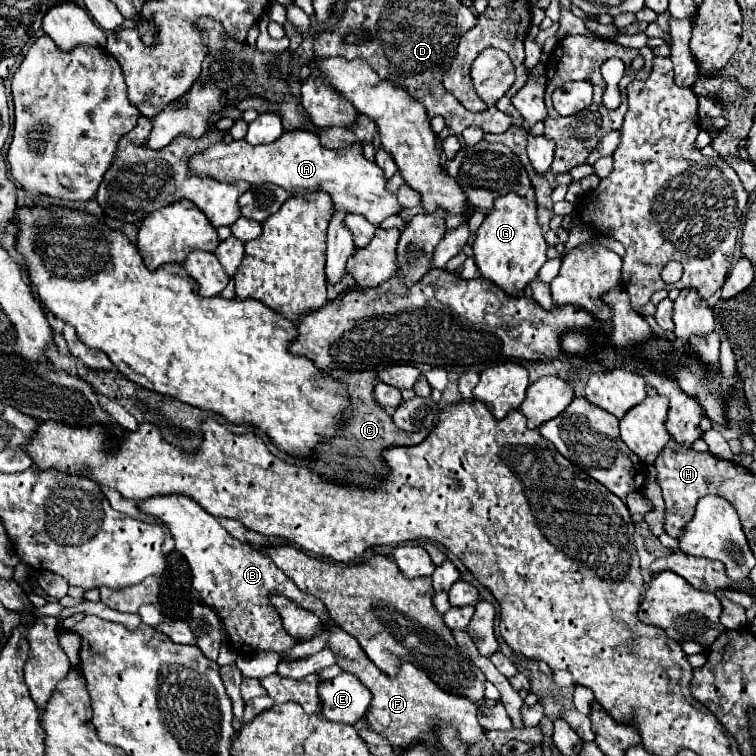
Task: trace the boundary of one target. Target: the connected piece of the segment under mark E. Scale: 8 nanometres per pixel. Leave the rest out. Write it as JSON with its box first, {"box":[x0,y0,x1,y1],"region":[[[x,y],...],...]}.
{"box":[319,673,369,725],"region":[[[341,673],[335,679],[323,681],[319,685],[321,699],[321,715],[327,721],[355,725],[365,717],[365,709],[369,709],[369,689],[361,687],[353,675]]]}

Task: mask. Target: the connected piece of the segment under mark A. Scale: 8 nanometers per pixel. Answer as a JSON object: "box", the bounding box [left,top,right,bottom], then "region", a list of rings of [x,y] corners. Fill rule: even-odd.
{"box":[189,131,405,227],"region":[[[291,131],[283,133],[277,141],[269,145],[249,145],[243,141],[233,143],[215,143],[201,155],[193,155],[189,167],[197,175],[215,177],[221,181],[243,179],[249,183],[273,183],[283,187],[289,193],[313,193],[325,191],[333,197],[335,209],[341,213],[359,213],[369,219],[375,227],[381,225],[389,215],[399,215],[405,207],[399,205],[395,193],[387,189],[387,179],[383,169],[365,159],[363,149],[353,143],[345,149],[325,149],[321,147],[317,135],[313,131]]]}

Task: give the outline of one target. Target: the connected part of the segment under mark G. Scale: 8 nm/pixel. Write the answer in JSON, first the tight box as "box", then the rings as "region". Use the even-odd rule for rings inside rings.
{"box":[473,191,547,295],"region":[[[513,191],[497,197],[493,209],[485,215],[473,243],[475,263],[481,271],[481,277],[493,281],[509,295],[521,295],[529,281],[537,277],[541,265],[547,261],[545,257],[547,243],[543,239],[543,231],[537,221],[535,209],[537,209],[535,199],[531,201]]]}

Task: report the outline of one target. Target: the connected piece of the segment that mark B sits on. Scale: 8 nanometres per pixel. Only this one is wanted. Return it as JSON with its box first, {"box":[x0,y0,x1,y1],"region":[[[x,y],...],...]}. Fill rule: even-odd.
{"box":[137,493,329,651],"region":[[[177,493],[155,495],[143,499],[141,503],[137,503],[137,507],[141,513],[155,517],[169,529],[171,537],[175,539],[175,549],[187,559],[191,567],[193,587],[199,591],[203,603],[215,609],[221,617],[233,649],[237,645],[239,651],[287,651],[295,645],[295,641],[285,635],[277,611],[273,611],[273,607],[269,607],[269,599],[265,599],[265,595],[271,595],[271,591],[277,591],[289,601],[315,611],[315,615],[327,621],[329,615],[319,599],[313,599],[313,595],[305,595],[303,591],[299,591],[295,583],[291,583],[291,579],[281,569],[277,569],[275,563],[271,563],[269,557],[265,557],[259,549],[231,537],[217,523],[217,519],[191,497]]]}

